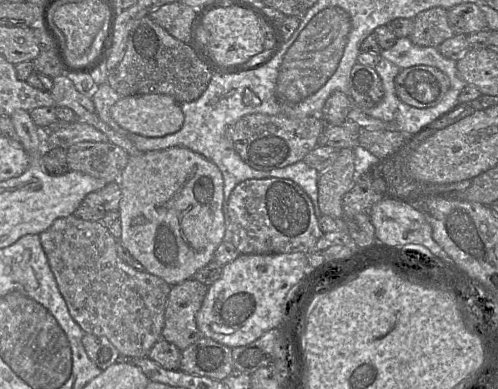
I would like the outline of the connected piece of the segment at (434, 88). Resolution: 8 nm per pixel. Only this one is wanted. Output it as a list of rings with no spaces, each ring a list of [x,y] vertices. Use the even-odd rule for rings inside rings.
[[[416,65],[402,69],[394,79],[398,98],[416,108],[439,104],[450,88],[450,80],[439,69]]]

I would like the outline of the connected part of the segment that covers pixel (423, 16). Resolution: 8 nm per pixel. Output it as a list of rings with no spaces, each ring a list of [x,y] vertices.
[[[434,7],[415,16],[409,38],[418,46],[436,47],[455,35],[448,21],[448,9]]]

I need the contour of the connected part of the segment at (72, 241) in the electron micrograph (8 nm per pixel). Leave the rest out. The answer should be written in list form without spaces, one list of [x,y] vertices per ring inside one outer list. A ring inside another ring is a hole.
[[[70,215],[56,219],[39,236],[70,315],[84,333],[105,336],[122,356],[147,357],[153,345],[162,337],[171,285],[126,264],[117,254],[118,240],[101,221],[87,221]]]

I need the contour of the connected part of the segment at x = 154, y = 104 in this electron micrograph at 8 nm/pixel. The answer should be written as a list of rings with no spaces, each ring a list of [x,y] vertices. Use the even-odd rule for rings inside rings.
[[[165,94],[121,97],[110,108],[110,115],[130,134],[152,138],[177,132],[184,121],[180,104]]]

